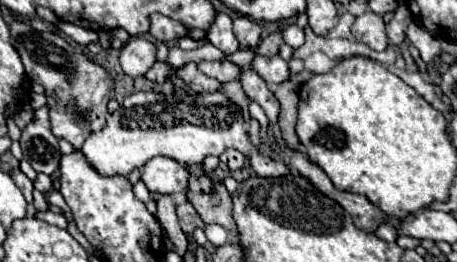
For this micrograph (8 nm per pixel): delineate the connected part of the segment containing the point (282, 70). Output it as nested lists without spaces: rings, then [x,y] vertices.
[[[256,55],[252,61],[252,69],[266,81],[266,83],[284,83],[290,79],[290,69],[288,63],[280,57],[264,57],[264,55]]]

